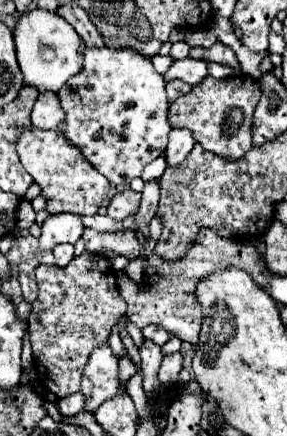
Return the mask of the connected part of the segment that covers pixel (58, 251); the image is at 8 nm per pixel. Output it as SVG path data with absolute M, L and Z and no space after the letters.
M64 243L64 245L60 245L60 247L54 247L52 253L54 253L54 257L56 257L56 265L64 267L64 265L68 265L68 263L72 261L72 257L74 257L74 245Z

